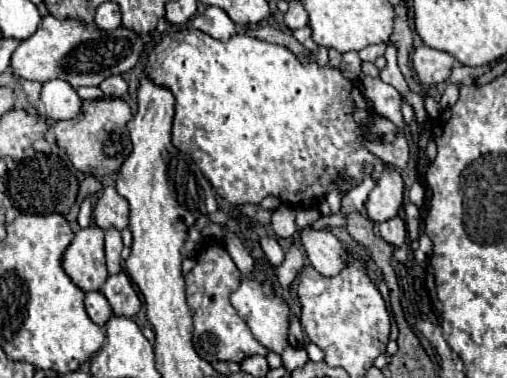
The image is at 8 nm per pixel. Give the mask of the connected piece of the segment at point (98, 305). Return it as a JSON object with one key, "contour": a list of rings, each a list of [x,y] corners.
{"contour":[[[87,292],[85,294],[85,308],[89,318],[97,324],[97,326],[105,326],[105,322],[111,318],[111,306],[107,302],[107,298],[103,298],[103,294],[99,292]]]}

